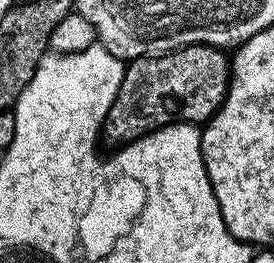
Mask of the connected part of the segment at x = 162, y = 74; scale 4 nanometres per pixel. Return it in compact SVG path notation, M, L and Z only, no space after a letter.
M198 43L167 51L164 55L142 55L140 59L132 59L123 68L121 89L117 89L113 105L109 105L102 138L114 145L122 145L176 121L206 124L219 112L230 83L231 59L228 52L209 45Z

